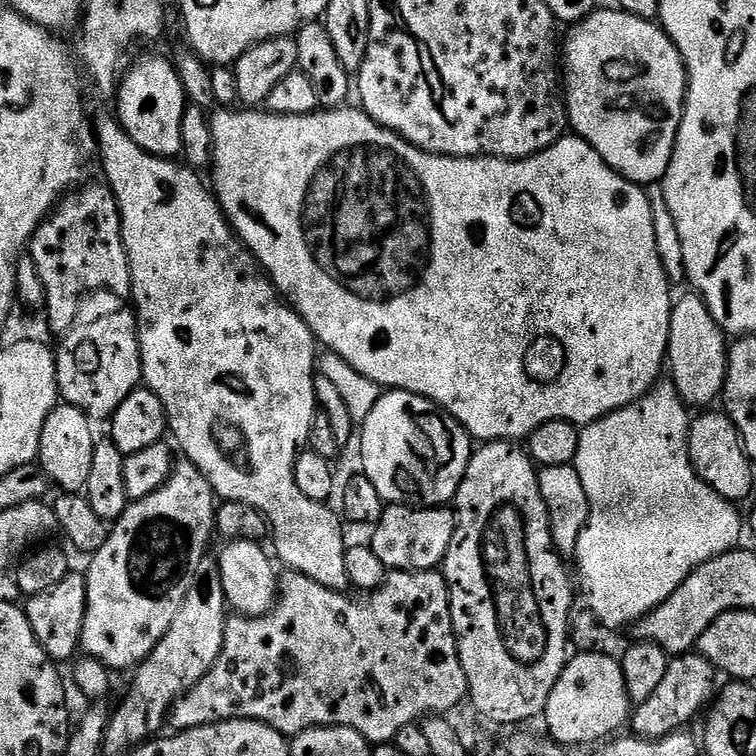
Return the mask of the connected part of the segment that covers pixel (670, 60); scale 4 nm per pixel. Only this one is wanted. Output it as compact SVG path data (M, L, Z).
M601 7L599 10L592 12L587 18L581 20L579 24L569 27L567 29L568 37L563 37L562 40L562 88L566 93L566 107L568 109L568 123L570 125L571 131L575 133L575 135L580 136L586 142L590 142L594 146L594 150L598 150L598 154L602 154L602 158L608 165L610 165L614 171L619 174L619 176L624 176L631 184L638 184L641 186L649 186L648 184L652 184L655 182L663 181L664 175L666 174L666 170L670 166L670 158L674 154L674 146L676 145L676 139L678 138L678 130L680 129L680 123L682 122L682 114L684 113L684 99L686 98L686 94L688 93L688 72L684 68L684 60L680 56L680 51L676 49L674 46L674 42L670 37L664 33L663 28L660 27L659 23L643 20L642 18L638 18L634 14L630 14L629 12L625 12L623 10L617 10L615 7L612 8L604 8Z

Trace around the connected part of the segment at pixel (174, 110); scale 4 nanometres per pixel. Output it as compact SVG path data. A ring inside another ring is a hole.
M160 56L142 57L137 68L132 66L125 71L118 84L119 92L120 97L117 98L116 104L120 107L118 119L124 128L124 132L130 134L130 138L134 138L134 142L138 142L138 146L142 146L142 150L146 150L150 154L165 158L179 157L182 152L183 114L190 101L184 95L184 87L179 74L176 72L175 63L171 59L163 60Z

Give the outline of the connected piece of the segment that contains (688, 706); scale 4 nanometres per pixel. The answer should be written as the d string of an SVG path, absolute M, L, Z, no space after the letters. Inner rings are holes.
M699 651L685 652L683 656L669 659L662 683L654 689L654 694L647 702L635 705L631 713L631 735L642 740L661 740L670 734L687 729L688 723L696 715L699 717L705 711L709 701L713 699L718 688L716 679L718 679L718 673L715 666L705 656L701 656Z

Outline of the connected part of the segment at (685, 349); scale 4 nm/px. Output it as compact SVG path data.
M689 294L673 303L666 368L680 399L689 409L704 410L721 399L726 382L729 343L729 337L720 329L718 322L714 322L701 296Z

